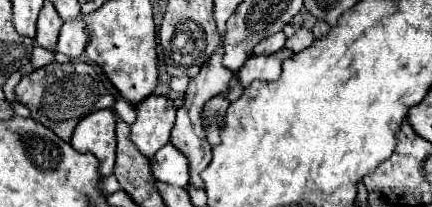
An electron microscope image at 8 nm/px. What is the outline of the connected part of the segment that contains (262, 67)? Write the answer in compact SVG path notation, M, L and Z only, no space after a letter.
M281 49L273 55L253 55L247 59L247 63L241 67L239 71L239 79L241 83L247 87L251 81L261 79L261 81L275 81L281 75L281 65L287 57L291 57L293 53L287 49Z

